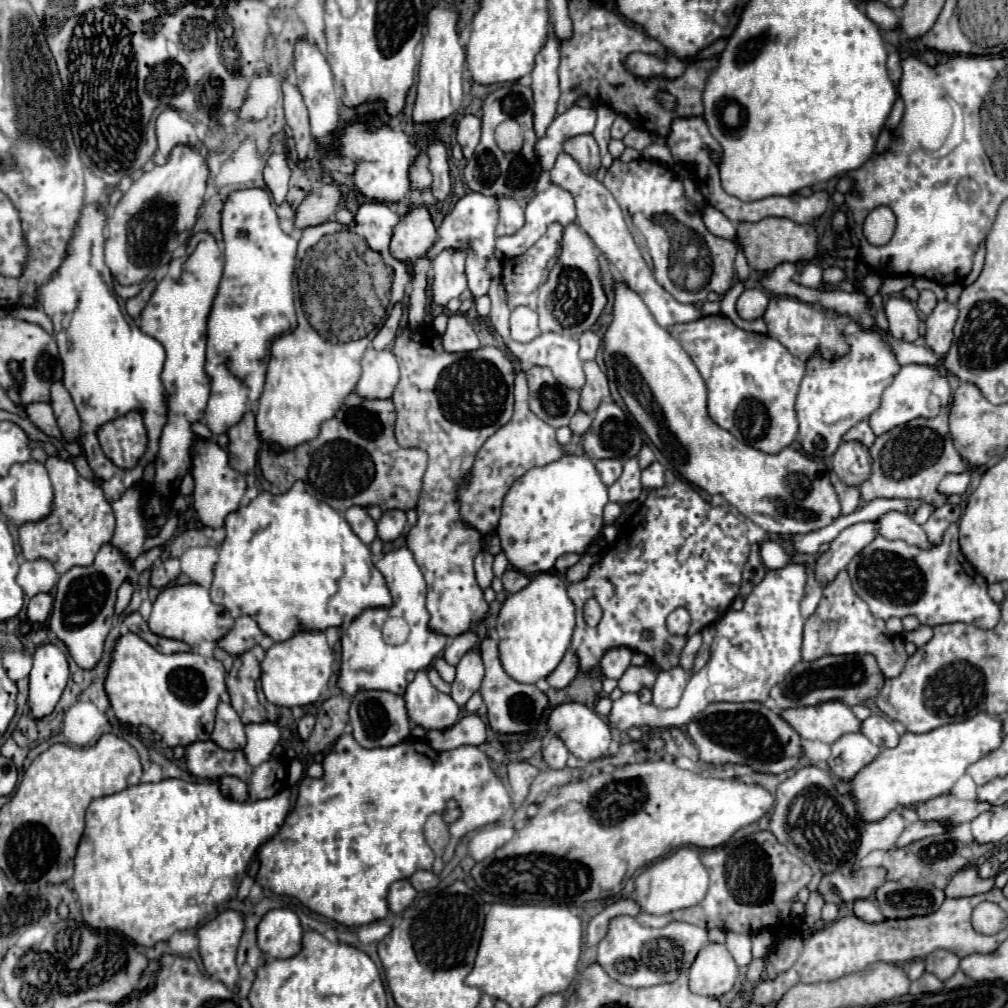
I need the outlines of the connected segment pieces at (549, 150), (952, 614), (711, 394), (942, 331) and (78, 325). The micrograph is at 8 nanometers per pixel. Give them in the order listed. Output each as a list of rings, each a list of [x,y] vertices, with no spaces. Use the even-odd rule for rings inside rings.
[[[574,106],[566,110],[564,114],[556,116],[546,130],[546,134],[540,138],[540,144],[536,146],[536,152],[540,152],[540,164],[544,170],[550,170],[556,162],[556,156],[562,152],[564,142],[578,136],[578,134],[590,134],[595,128],[597,119],[595,107]]]
[[[958,524],[946,530],[942,544],[922,550],[904,540],[884,540],[876,536],[848,564],[848,574],[856,594],[868,604],[876,618],[916,616],[920,624],[938,626],[964,622],[976,628],[994,628],[1000,620],[1000,606],[986,594],[986,580],[976,574],[958,546]],[[894,568],[894,570],[892,570]]]
[[[714,314],[714,316],[702,316],[694,322],[674,324],[670,328],[670,334],[676,338],[676,342],[688,352],[692,362],[696,364],[700,376],[706,382],[708,388],[708,414],[710,418],[724,430],[732,432],[740,442],[754,446],[756,450],[776,454],[782,448],[790,446],[798,434],[798,420],[796,420],[796,394],[804,376],[806,364],[798,358],[794,358],[778,340],[746,332],[738,326],[734,326],[726,316]]]
[[[938,302],[932,314],[926,318],[926,344],[938,354],[944,356],[952,344],[952,328],[956,322],[956,306],[948,302]]]
[[[84,204],[80,220],[66,246],[66,256],[52,278],[38,288],[36,302],[54,324],[54,338],[64,366],[62,384],[70,392],[82,420],[80,442],[84,456],[94,476],[100,480],[106,500],[116,502],[126,492],[126,488],[142,478],[144,466],[130,470],[114,466],[100,450],[96,432],[106,422],[138,410],[142,412],[144,426],[148,430],[148,450],[144,452],[144,464],[154,460],[158,452],[158,438],[168,420],[168,396],[160,380],[164,364],[162,344],[126,320],[116,294],[108,288],[108,284],[104,284],[102,274],[96,270],[100,264],[104,264],[104,230],[104,208],[100,204]]]

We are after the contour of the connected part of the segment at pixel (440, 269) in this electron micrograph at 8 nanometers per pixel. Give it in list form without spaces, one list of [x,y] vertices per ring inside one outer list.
[[[442,252],[432,262],[432,270],[434,270],[432,302],[444,308],[448,300],[460,296],[466,290],[464,254],[462,252]]]

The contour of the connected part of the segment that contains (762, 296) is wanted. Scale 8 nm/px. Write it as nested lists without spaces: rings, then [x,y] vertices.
[[[760,288],[744,290],[736,302],[736,312],[744,320],[756,320],[756,318],[764,316],[768,302],[770,302],[770,296],[764,290],[760,290]]]

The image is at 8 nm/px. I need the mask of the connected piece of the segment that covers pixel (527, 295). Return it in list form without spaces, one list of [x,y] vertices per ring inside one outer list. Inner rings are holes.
[[[558,222],[550,224],[548,230],[544,232],[544,236],[528,250],[524,252],[522,256],[516,256],[516,260],[508,260],[506,268],[510,268],[510,276],[504,276],[506,282],[502,280],[504,284],[504,290],[506,290],[506,296],[508,296],[508,306],[510,310],[514,310],[514,306],[522,304],[522,306],[528,306],[528,308],[536,308],[536,290],[538,286],[546,280],[546,274],[548,274],[548,266],[550,262],[556,258],[558,254],[558,248],[560,248],[560,240],[562,240],[562,226]]]

